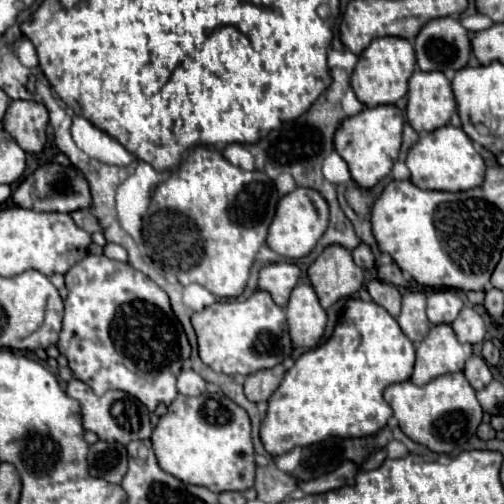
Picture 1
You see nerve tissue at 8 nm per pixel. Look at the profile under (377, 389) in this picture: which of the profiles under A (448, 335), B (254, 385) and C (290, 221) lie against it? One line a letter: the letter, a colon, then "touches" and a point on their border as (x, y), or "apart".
A: touches (413, 363)
B: touches (278, 385)
C: apart

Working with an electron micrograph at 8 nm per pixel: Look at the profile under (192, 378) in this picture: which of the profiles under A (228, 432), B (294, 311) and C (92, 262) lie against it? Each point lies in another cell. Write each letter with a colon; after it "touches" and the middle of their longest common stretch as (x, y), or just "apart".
A: touches (192, 396)
B: apart
C: touches (176, 378)

